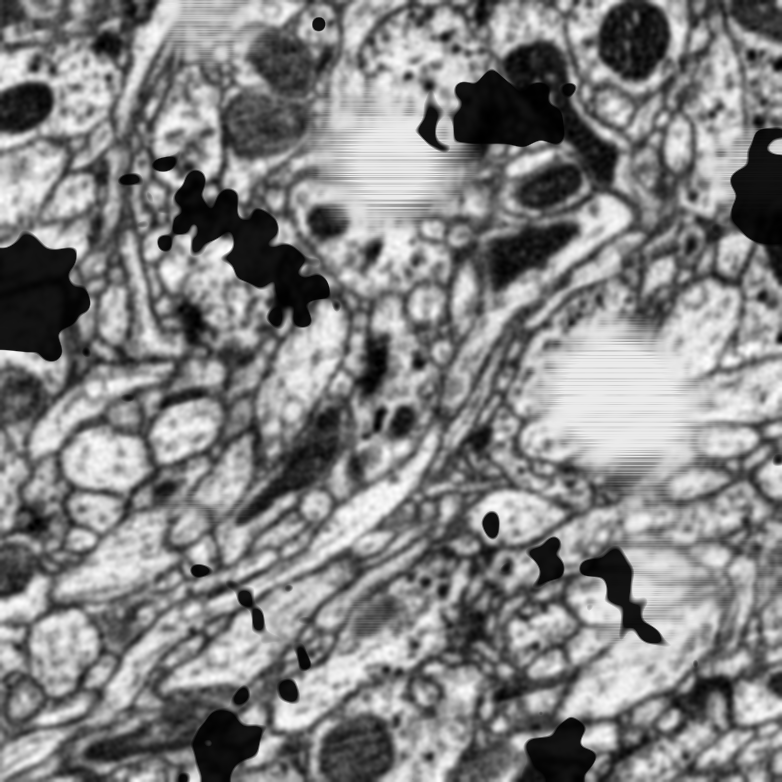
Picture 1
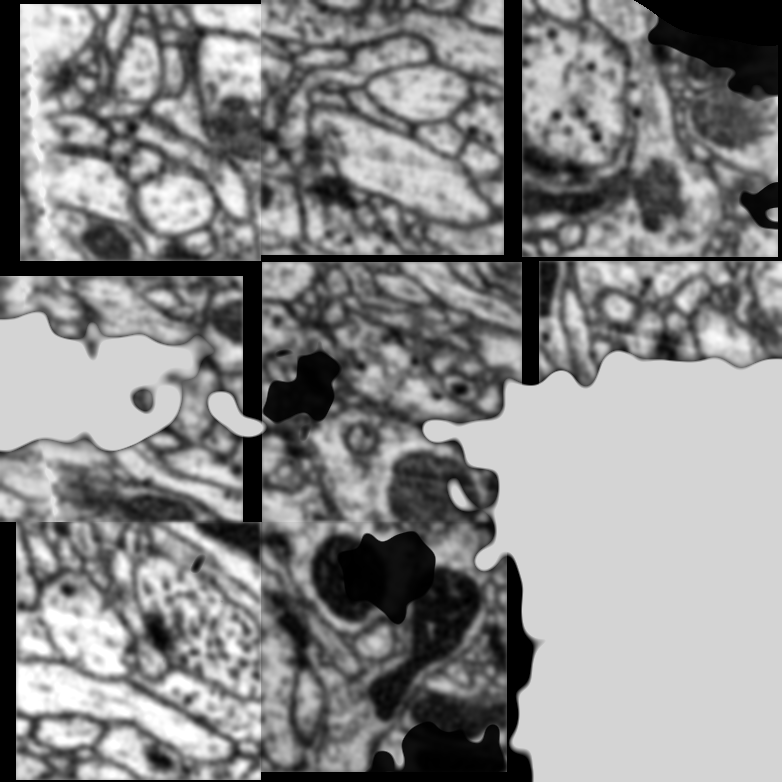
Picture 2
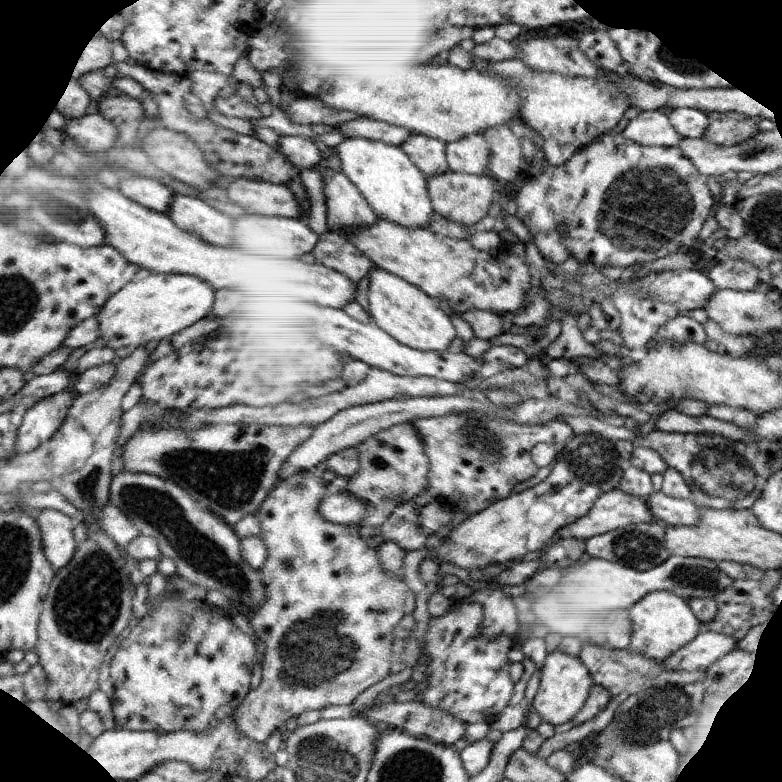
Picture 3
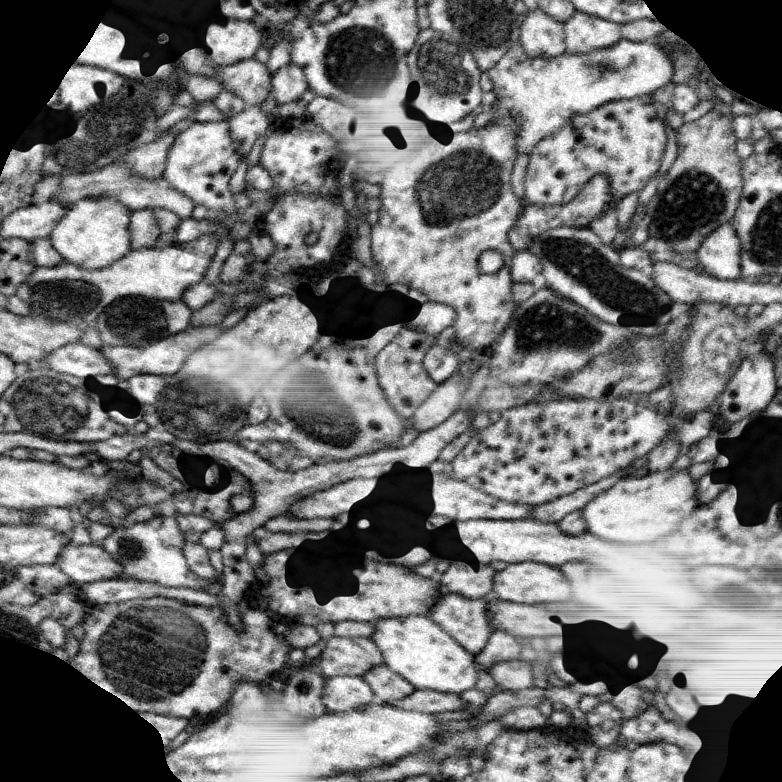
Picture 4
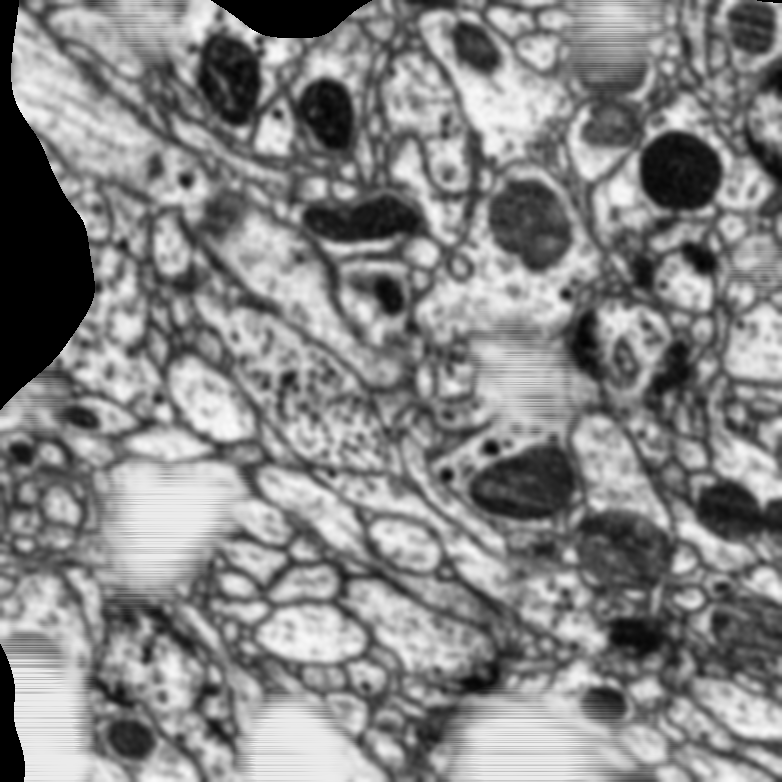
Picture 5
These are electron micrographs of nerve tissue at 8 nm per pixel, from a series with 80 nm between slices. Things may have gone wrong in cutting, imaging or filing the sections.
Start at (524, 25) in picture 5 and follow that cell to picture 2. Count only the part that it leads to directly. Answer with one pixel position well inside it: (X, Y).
(656, 234)

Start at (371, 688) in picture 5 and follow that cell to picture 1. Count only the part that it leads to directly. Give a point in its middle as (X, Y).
(538, 627)

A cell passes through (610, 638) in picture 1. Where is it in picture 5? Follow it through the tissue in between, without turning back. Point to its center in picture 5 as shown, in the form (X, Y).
(327, 678)

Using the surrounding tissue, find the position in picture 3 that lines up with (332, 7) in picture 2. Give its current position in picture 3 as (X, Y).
(259, 184)

